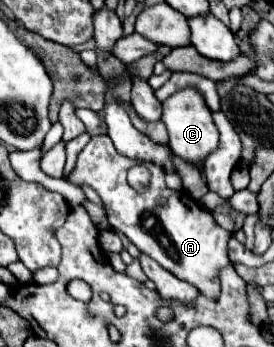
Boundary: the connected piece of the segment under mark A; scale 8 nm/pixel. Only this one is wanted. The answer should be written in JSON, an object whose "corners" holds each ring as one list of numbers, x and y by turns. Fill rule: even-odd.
{"corners":[[109,136,91,138,89,144,79,152,77,166,71,174,71,182,77,186,91,186,103,206,109,224,123,232,141,252,159,262,165,270,173,272,177,278,191,282,205,296,219,296,219,268,231,264,227,258,229,232,219,228,205,208,193,200,185,190,171,190,163,180,165,170,153,162,133,160,119,154],[135,164,143,164,151,172,147,190,137,192,127,182,127,170]]}

